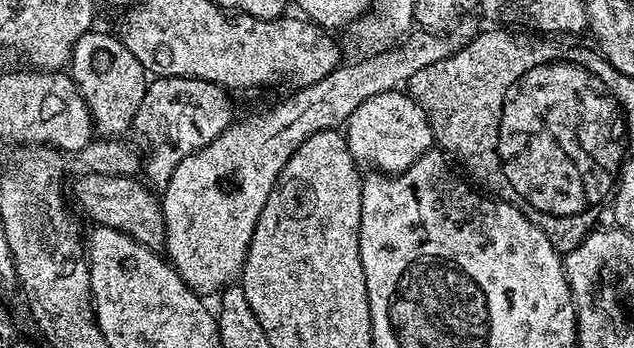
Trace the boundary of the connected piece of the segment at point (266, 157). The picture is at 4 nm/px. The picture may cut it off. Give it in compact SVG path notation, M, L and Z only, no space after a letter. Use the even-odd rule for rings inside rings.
M466 18L459 19L449 34L435 34L425 30L411 31L401 41L400 46L359 59L357 61L359 64L339 63L337 68L324 74L320 82L295 87L291 91L294 93L284 97L275 108L270 108L267 112L258 112L255 116L240 121L239 124L238 121L231 123L230 127L224 129L208 146L196 150L178 163L172 178L165 188L161 189L160 199L166 223L164 252L183 282L203 298L210 298L213 292L214 295L221 293L223 288L235 283L242 271L242 263L246 261L252 234L260 218L260 210L264 210L264 202L268 202L268 194L272 194L278 176L284 170L290 155L312 134L329 128L341 129L347 118L356 110L356 106L360 106L360 102L381 92L392 92L409 85L416 70L424 70L424 66L432 66L436 62L447 60L457 48L461 48L474 35L476 27L474 28L473 22ZM225 180L230 180L231 188L222 185Z

